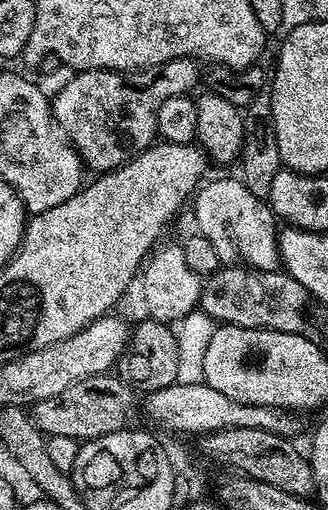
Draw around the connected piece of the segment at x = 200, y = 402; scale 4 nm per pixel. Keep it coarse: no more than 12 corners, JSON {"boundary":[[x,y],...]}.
{"boundary":[[206,382],[148,392],[151,422],[192,437],[228,427],[296,440],[304,414],[231,401]]}

